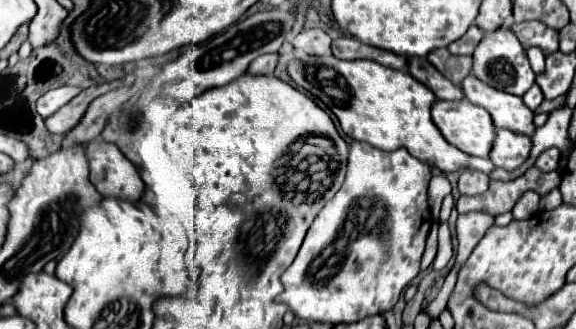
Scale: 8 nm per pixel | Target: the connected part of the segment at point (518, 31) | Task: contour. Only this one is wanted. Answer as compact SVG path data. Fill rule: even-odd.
M513 22L509 24L509 30L517 36L517 40L525 50L531 46L537 46L543 50L545 56L557 52L559 34L555 28L549 28L543 22L521 22L521 24Z

